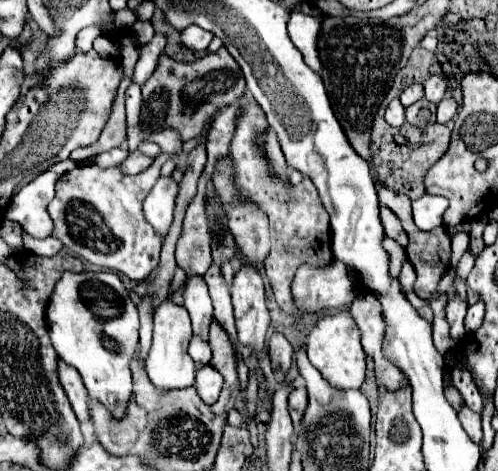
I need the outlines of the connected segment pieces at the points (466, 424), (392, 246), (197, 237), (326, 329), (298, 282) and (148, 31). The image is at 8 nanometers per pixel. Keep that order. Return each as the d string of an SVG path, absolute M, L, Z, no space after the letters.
M464 405L464 407L460 409L460 413L458 413L458 419L460 419L464 431L468 433L468 437L470 437L476 445L480 445L480 441L482 441L480 413L476 413L476 411L472 411L468 405Z
M386 237L386 241L384 241L384 249L386 249L388 255L390 255L388 273L390 273L390 277L398 277L398 275L400 275L400 269L402 269L402 261L406 259L404 247L400 247L396 241L390 241L390 239Z
M204 187L188 205L182 235L176 245L176 263L186 271L186 279L178 289L170 291L170 301L184 305L184 289L192 275L204 275L212 263L210 257L210 227L204 213Z
M338 311L334 315L324 315L308 333L308 359L322 373L330 385L336 389L360 389L366 371L366 355L360 345L360 329L352 319L350 311Z
M334 259L334 263L324 265L324 267L314 267L314 265L300 265L300 269L294 275L292 281L292 299L296 309L302 315L312 315L318 311L326 311L326 309L338 309L342 305L350 305L356 297L356 283L352 273L348 271L348 267L340 261Z
M137 20L134 25L132 26L132 32L136 38L136 31L138 34L139 30L139 42L144 45L149 43L152 40L152 37L155 35L155 31L152 25L149 25L150 22L148 21L140 21Z

